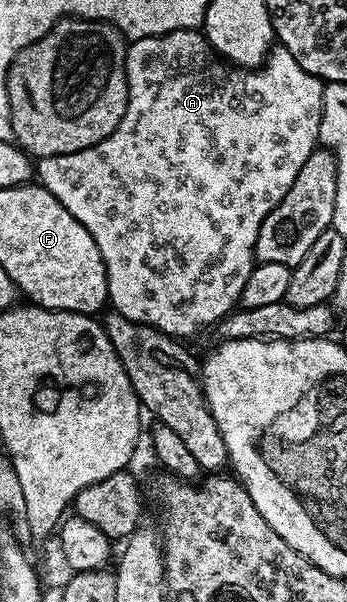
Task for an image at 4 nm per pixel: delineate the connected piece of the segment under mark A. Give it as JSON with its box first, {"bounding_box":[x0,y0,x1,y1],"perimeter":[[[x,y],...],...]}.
{"bounding_box":[36,28,324,338],"perimeter":[[[192,28],[133,41],[126,50],[126,81],[128,106],[124,110],[124,118],[120,118],[120,126],[91,148],[63,156],[41,157],[36,164],[36,176],[42,187],[65,206],[68,214],[72,214],[72,218],[76,218],[76,222],[92,234],[92,242],[96,242],[96,250],[100,250],[100,258],[106,267],[108,300],[113,311],[137,324],[157,328],[168,336],[186,338],[182,336],[190,336],[209,324],[210,327],[217,325],[239,307],[244,282],[248,282],[256,266],[254,247],[261,223],[284,198],[301,166],[318,144],[324,84],[317,76],[304,71],[300,62],[296,62],[296,58],[292,58],[292,54],[281,46],[271,48],[261,68],[239,68],[223,60],[211,48],[205,35]]]}

